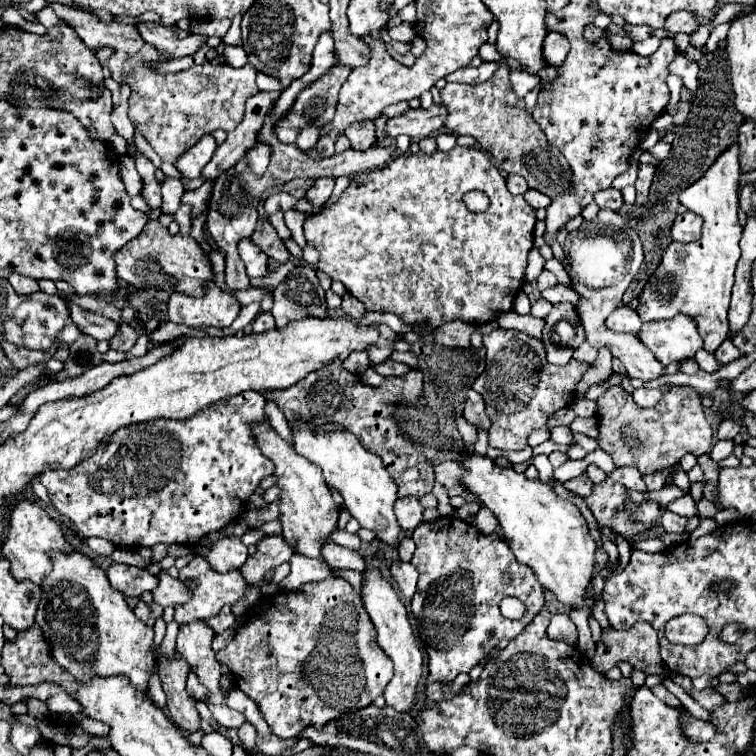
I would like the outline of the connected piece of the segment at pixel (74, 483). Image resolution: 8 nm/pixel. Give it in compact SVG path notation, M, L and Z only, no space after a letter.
M243 392L199 410L191 420L149 420L131 424L111 434L99 464L97 454L93 454L71 470L47 470L37 478L47 488L55 510L75 526L79 538L97 536L113 542L117 548L151 548L155 544L195 546L203 536L233 522L237 510L247 504L247 498L259 486L259 480L271 474L271 460L255 448L255 440L251 440L251 430L247 428L247 424L255 420L267 420L263 408L265 398L259 392Z

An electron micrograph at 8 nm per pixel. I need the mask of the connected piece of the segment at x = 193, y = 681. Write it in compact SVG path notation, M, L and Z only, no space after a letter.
M189 672L189 678L187 678L187 692L191 696L195 696L195 700L203 700L203 702L209 700L207 688L203 688L203 684L197 680L197 676L193 672Z

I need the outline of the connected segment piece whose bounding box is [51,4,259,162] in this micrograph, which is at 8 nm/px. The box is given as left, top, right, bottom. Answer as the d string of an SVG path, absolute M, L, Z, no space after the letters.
M51 4L51 8L77 32L81 42L91 52L99 48L113 48L113 54L105 66L111 70L111 78L115 82L127 84L131 88L129 120L163 162L175 162L203 134L209 134L217 128L225 132L235 130L243 120L247 98L259 92L255 84L257 70L251 64L245 64L243 68L231 68L229 64L213 66L205 62L191 66L189 70L181 70L179 74L159 74L153 70L153 64L159 64L165 58L155 48L151 48L151 44L143 42L133 24L105 24L93 14L61 4Z

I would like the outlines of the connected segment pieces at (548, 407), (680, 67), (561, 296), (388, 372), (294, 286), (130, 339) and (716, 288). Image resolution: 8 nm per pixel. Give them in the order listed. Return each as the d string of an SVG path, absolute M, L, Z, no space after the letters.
M497 328L483 334L483 344L487 348L487 366L471 388L483 396L493 422L489 428L489 446L499 450L523 450L531 430L543 428L553 412L571 404L575 384L587 372L589 364L577 364L577 360L571 360L567 366L547 364L541 340L519 330Z
M677 54L677 56L675 56L675 60L669 64L669 72L671 72L671 74L681 76L683 84L685 84L691 92L695 92L695 88L697 88L697 72L699 72L697 62L687 60L685 56Z
M557 284L557 286L549 288L549 290L543 290L541 292L541 298L549 300L551 304L557 304L557 302L571 302L573 304L575 302L575 296L573 296L571 288L567 288L563 284Z
M387 358L385 362L373 366L373 370L375 370L377 374L381 374L381 376L393 376L393 374L399 376L399 374L403 374L403 372L409 372L409 366L405 366L405 364L401 364L401 362L393 362L391 358Z
M307 264L297 266L287 274L279 286L273 288L273 308L271 314L277 328L285 328L291 320L301 320L307 316L323 318L327 312L325 290L321 288L315 270Z
M121 324L121 334L115 336L109 342L109 348L119 350L119 352L129 352L135 346L137 338L139 338L139 332L135 328L129 328L127 324Z
M733 144L727 152L723 152L723 156L719 156L719 160L703 174L703 180L697 180L691 188L681 192L681 204L685 208L689 208L691 212L699 214L703 218L703 232L701 238L689 244L681 244L681 242L671 242L661 258L661 264L655 268L655 272L651 274L651 280L647 280L647 288L643 288L637 306L637 314L641 316L643 322L651 322L651 320L667 320L673 318L677 314L685 314L689 318L693 318L697 322L697 330L703 338L703 348L707 352L715 352L721 342L727 338L727 310L729 310L729 300L731 300L731 288L733 288L733 272L735 272L735 264L741 256L739 250L739 240L741 240L741 224L737 218L737 210L739 210L739 196L737 196L737 188L739 188L739 146Z

